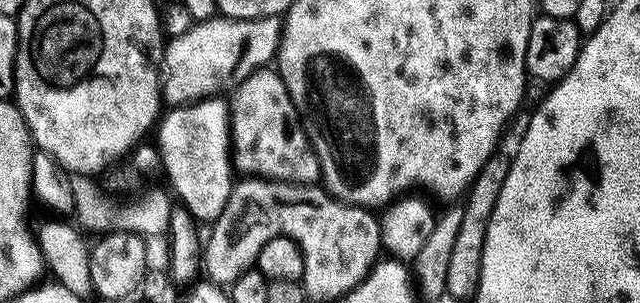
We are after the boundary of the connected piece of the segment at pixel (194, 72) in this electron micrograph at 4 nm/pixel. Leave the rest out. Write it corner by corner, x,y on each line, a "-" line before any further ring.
265,16
259,20
215,18
194,22
186,33
171,36
165,41
167,44
162,52
162,64
160,60
161,99
165,103
167,100
170,106
185,106
217,97
221,88
229,89
235,82
248,78
255,68
267,67
275,59
281,33
282,23
276,16

